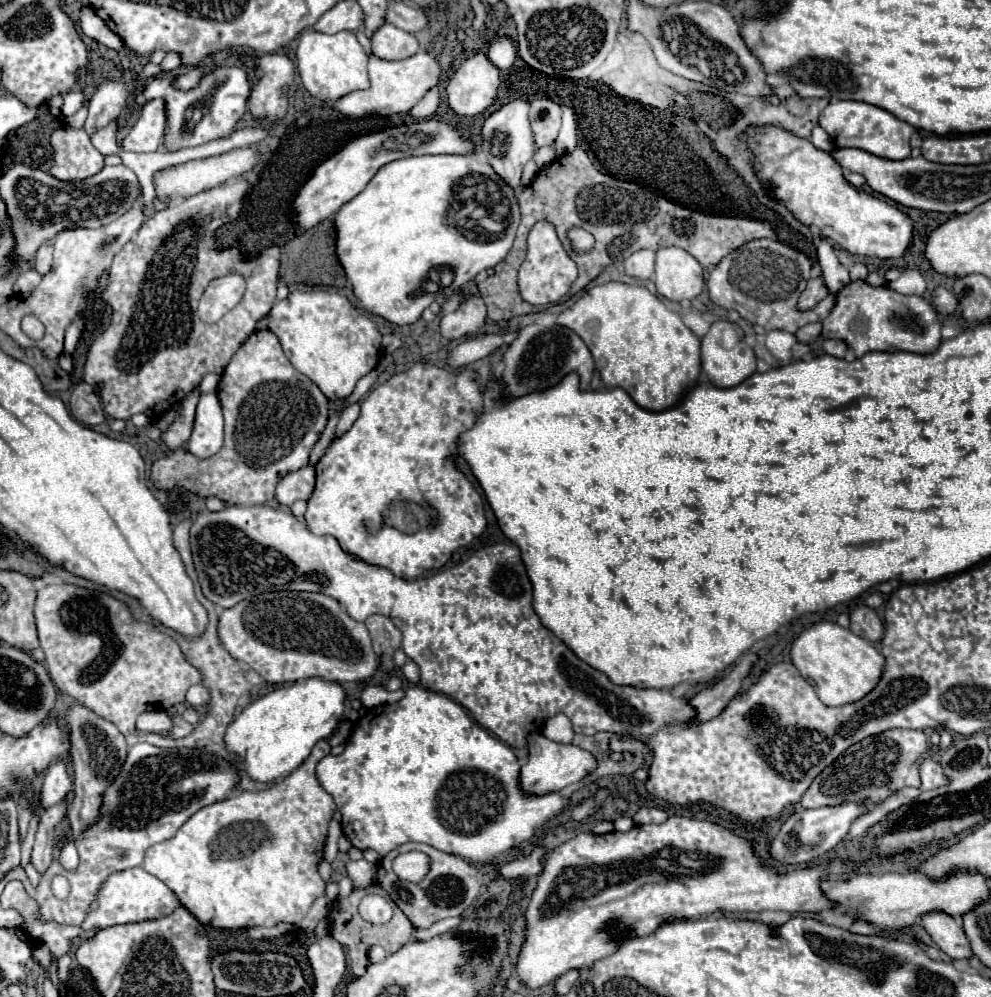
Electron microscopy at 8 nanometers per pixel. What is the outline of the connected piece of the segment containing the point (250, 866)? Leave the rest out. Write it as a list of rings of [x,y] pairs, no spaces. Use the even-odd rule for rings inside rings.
[[[318,741],[310,757],[280,783],[274,783],[264,791],[238,791],[234,797],[202,807],[172,839],[148,847],[142,869],[164,881],[202,925],[218,929],[248,929],[256,925],[272,927],[280,921],[298,925],[312,903],[324,895],[324,881],[318,875],[318,863],[324,857],[328,823],[336,805],[316,781],[314,767],[328,753],[328,741]]]

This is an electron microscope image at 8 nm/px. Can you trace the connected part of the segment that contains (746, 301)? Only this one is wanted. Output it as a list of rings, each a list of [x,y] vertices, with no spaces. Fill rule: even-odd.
[[[756,239],[744,247],[726,255],[708,277],[710,301],[722,309],[734,309],[752,325],[760,325],[766,331],[782,329],[796,333],[808,323],[820,323],[834,305],[834,295],[822,299],[814,311],[800,313],[796,309],[796,299],[810,279],[810,259],[778,239]],[[756,279],[756,281],[754,281]]]

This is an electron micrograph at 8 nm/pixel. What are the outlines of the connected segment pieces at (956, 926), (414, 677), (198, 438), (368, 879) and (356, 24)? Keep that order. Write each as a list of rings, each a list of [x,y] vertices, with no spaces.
[[[940,911],[922,917],[924,929],[930,933],[934,943],[952,959],[972,959],[972,947],[958,919],[944,915]]]
[[[408,661],[408,663],[402,667],[402,677],[404,677],[408,683],[416,685],[416,683],[418,683],[418,679],[420,679],[420,673],[418,673],[418,665],[416,665],[414,661]]]
[[[204,393],[200,395],[200,403],[196,409],[196,421],[192,437],[188,441],[188,451],[200,459],[206,459],[220,451],[222,441],[224,441],[224,417],[218,395]]]
[[[360,859],[360,861],[350,861],[348,863],[348,877],[352,879],[354,887],[368,887],[376,881],[376,865],[368,863],[366,859]]]
[[[340,1],[336,7],[326,11],[314,25],[314,31],[334,35],[338,31],[356,31],[362,27],[362,11],[356,1]]]

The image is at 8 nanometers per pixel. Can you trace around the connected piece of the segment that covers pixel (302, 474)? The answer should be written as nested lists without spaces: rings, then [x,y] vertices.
[[[302,467],[288,473],[276,487],[276,499],[282,505],[292,505],[296,499],[308,499],[314,491],[314,467]]]

